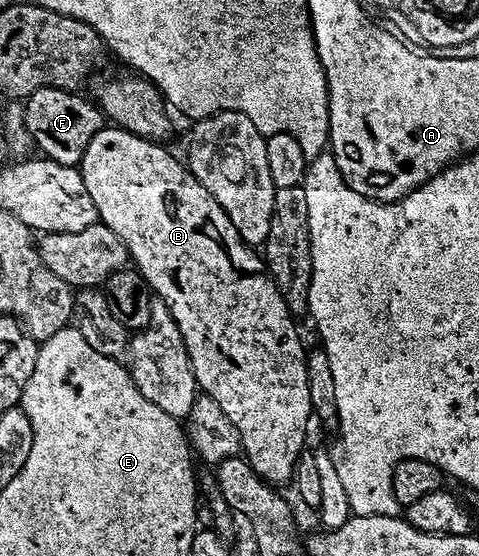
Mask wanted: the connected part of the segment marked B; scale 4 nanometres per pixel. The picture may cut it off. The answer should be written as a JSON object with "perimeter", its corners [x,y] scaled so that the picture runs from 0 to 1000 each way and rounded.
{"perimeter":[[[223,225],[213,236],[203,237],[194,254],[186,254],[163,302],[173,315],[177,340],[186,340],[186,354],[194,354],[194,369],[203,372],[207,399],[236,412],[244,426],[253,426],[253,433],[265,442],[265,457],[280,484],[299,496],[313,522],[340,536],[338,550],[361,570],[370,592],[378,592],[378,606],[407,673],[413,701],[426,710],[445,714],[445,721],[461,728],[461,743],[470,743],[470,750],[478,750],[478,757],[495,772],[505,824],[514,826],[518,836],[557,871],[605,871],[616,853],[620,829],[637,811],[633,795],[641,790],[641,752],[651,752],[653,746],[653,734],[645,721],[645,685],[641,683],[641,631],[630,613],[624,612],[622,599],[616,597],[618,576],[608,558],[595,549],[578,513],[557,493],[551,468],[516,442],[516,435],[499,424],[495,412],[486,412],[486,397],[478,397],[470,376],[461,376],[461,369],[453,369],[453,362],[441,358],[432,342],[411,326],[405,311],[376,288],[374,293],[330,255],[269,239],[259,228]]]}

